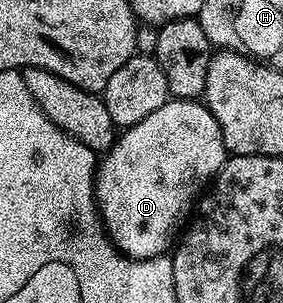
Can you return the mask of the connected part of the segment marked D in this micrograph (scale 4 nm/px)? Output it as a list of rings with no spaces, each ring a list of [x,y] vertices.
[[[26,67],[20,70],[20,73],[25,80],[25,87],[29,88],[29,93],[42,107],[46,117],[65,133],[85,143],[85,147],[92,149],[96,155],[102,155],[95,170],[95,203],[99,207],[103,227],[111,236],[112,243],[126,257],[134,257],[136,261],[164,256],[176,244],[175,228],[178,227],[179,221],[186,222],[192,216],[201,194],[215,180],[220,167],[229,156],[221,135],[221,127],[215,116],[208,111],[206,104],[199,99],[168,99],[161,107],[157,107],[157,111],[153,111],[153,115],[122,130],[118,134],[120,137],[115,141],[117,127],[98,94],[85,92],[43,68]]]

